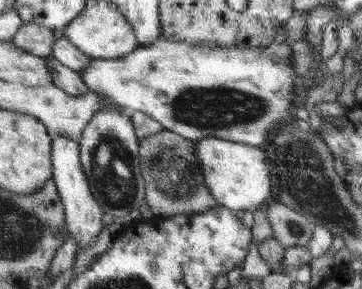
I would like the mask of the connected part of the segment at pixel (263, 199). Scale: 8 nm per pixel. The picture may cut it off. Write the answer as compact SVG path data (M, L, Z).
M202 138L196 141L195 152L201 165L203 182L213 199L232 212L262 209L273 200L269 186L269 167L266 156L258 146L218 138Z

